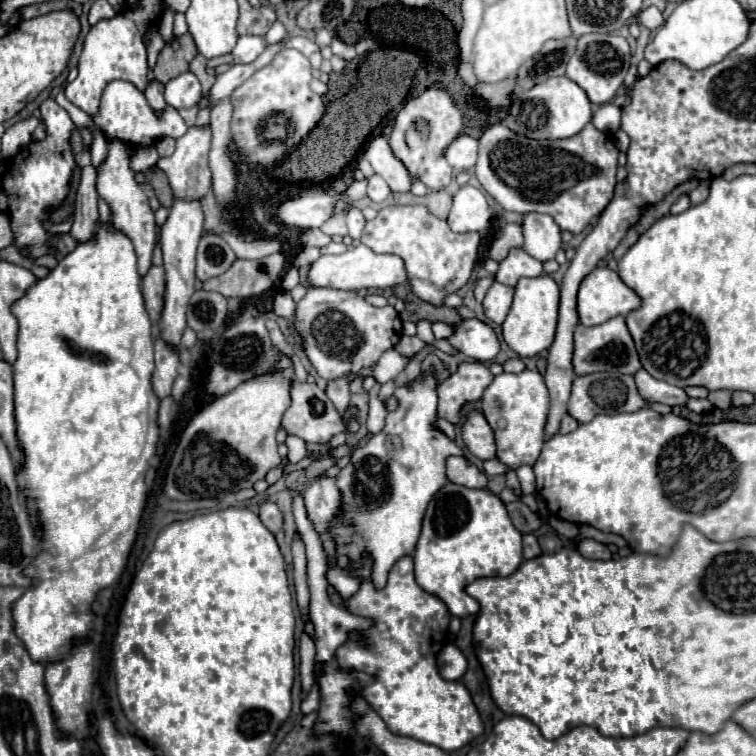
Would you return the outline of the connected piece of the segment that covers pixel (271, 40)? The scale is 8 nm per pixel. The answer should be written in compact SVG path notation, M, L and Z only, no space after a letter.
M275 22L271 26L271 30L265 34L267 44L277 44L277 42L283 42L285 38L287 38L287 30L285 30L285 26L281 22Z

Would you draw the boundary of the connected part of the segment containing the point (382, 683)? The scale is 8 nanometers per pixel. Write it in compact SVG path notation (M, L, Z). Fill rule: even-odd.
M405 556L393 566L383 590L375 590L369 582L369 564L363 570L347 574L363 576L361 590L347 602L341 602L333 588L329 588L331 600L345 606L351 614L373 618L375 626L365 632L369 648L359 642L345 642L337 650L335 658L345 670L361 670L377 676L375 682L363 690L367 704L383 718L393 734L433 744L445 752L459 750L473 738L481 736L483 724L465 686L461 682L443 680L435 670L435 656L447 644L447 626L451 616L439 598L417 586L413 576L413 558Z

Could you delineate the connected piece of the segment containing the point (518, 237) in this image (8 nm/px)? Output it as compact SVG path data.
M507 224L493 240L491 250L489 250L489 258L501 262L507 252L511 248L521 248L523 246L523 234L521 234L521 226L519 224Z

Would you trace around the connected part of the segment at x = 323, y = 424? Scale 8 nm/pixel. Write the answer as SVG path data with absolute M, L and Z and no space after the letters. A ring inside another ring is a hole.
M297 380L291 382L291 406L283 414L281 428L289 436L297 436L297 438L305 440L307 444L313 444L313 442L329 442L333 434L345 430L345 426L341 422L341 416L335 412L335 408L333 408L331 400L327 398L325 390L321 390L315 384L297 382Z

